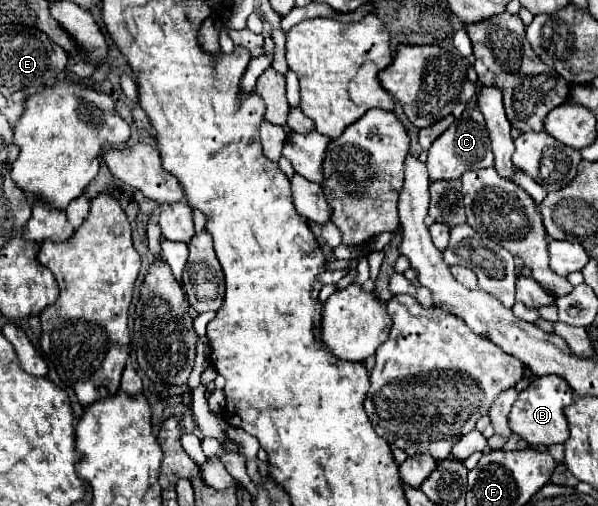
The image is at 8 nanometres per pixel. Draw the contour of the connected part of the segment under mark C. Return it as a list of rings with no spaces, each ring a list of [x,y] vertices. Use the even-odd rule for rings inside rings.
[[[475,106],[471,110],[465,110],[429,148],[427,158],[427,170],[429,180],[455,180],[465,170],[479,170],[493,166],[493,152],[489,144],[489,132],[485,128],[485,120],[481,116],[481,110]]]

